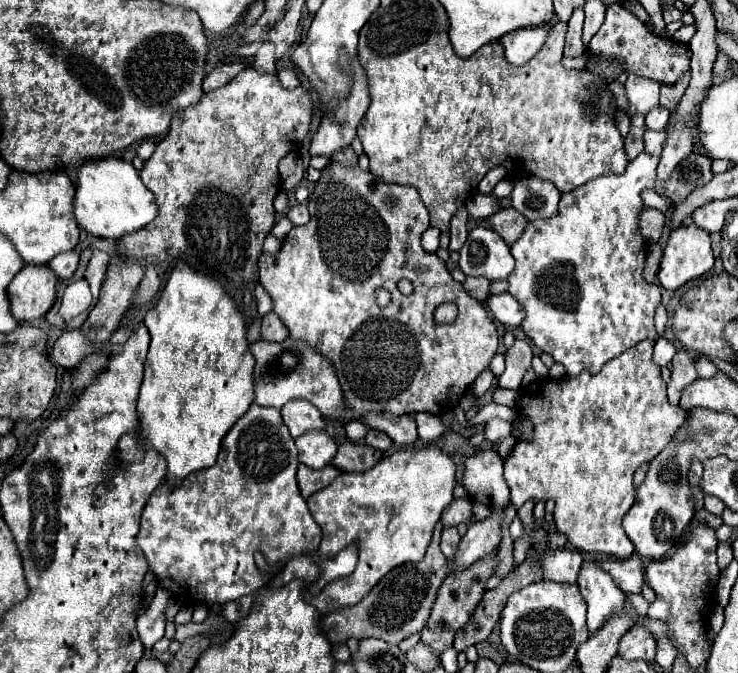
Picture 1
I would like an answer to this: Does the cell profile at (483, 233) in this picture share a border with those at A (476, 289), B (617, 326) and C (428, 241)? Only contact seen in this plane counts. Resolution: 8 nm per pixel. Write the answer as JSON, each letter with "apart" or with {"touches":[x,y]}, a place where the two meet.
{"A":{"touches":[479,276]},"B":{"touches":[514,261]},"C":"apart"}

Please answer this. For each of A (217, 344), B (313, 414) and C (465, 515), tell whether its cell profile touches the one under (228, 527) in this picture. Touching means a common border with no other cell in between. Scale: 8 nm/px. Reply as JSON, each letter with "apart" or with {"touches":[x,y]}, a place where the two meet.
{"A":{"touches":[191,473]},"B":{"touches":[286,425]},"C":"apart"}

